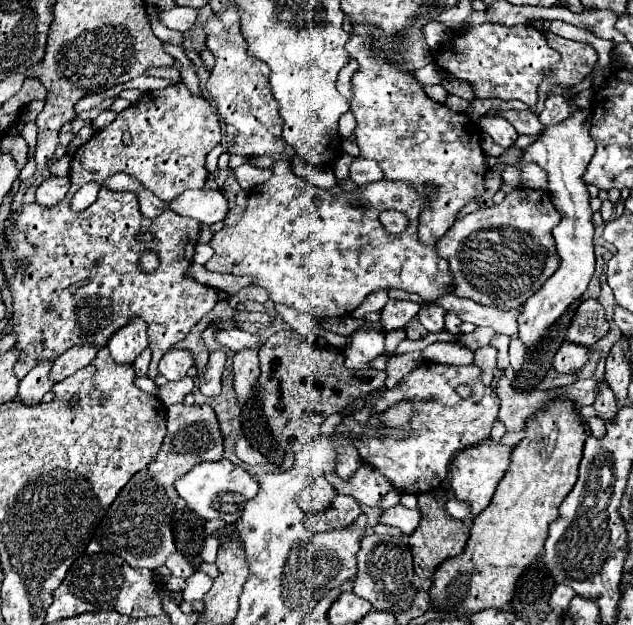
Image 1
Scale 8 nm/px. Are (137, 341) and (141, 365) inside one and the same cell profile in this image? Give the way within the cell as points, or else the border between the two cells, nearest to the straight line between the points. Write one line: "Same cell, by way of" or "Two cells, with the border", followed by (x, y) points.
Two cells, with the border (132, 365), (139, 357), (139, 354), (148, 347)

